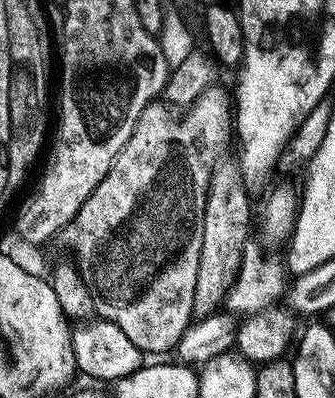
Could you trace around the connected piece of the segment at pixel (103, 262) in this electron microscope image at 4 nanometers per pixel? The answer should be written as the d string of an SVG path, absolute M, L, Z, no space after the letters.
M217 88L203 91L184 114L185 121L169 121L170 110L164 104L148 105L143 115L139 115L139 123L135 123L135 131L131 131L131 139L119 151L111 171L91 191L87 203L79 207L67 230L77 266L93 292L96 316L115 323L145 355L163 348L165 341L169 347L176 346L195 317L195 278L199 276L199 255L203 251L203 211L209 180L219 160L217 152L228 143L233 129L230 94L228 97Z

